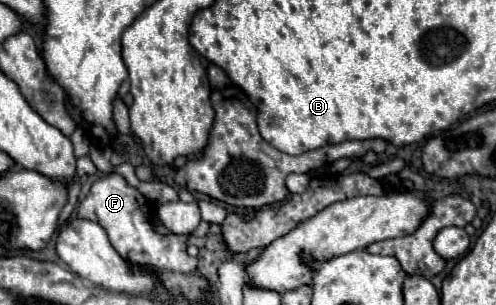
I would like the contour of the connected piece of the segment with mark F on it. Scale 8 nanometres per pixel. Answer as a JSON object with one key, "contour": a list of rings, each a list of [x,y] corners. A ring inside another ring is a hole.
{"contour":[[[108,173],[92,183],[90,193],[78,205],[76,213],[78,213],[78,217],[100,223],[104,227],[104,231],[108,233],[108,237],[112,239],[112,247],[126,261],[130,261],[134,265],[154,265],[154,267],[164,267],[164,269],[180,271],[180,273],[196,271],[198,259],[194,259],[186,253],[186,241],[190,235],[206,237],[210,223],[200,221],[200,225],[192,233],[186,233],[186,235],[172,235],[172,233],[160,235],[152,227],[154,215],[148,205],[150,205],[150,201],[142,193],[138,193],[134,187],[130,187],[120,173]]]}

